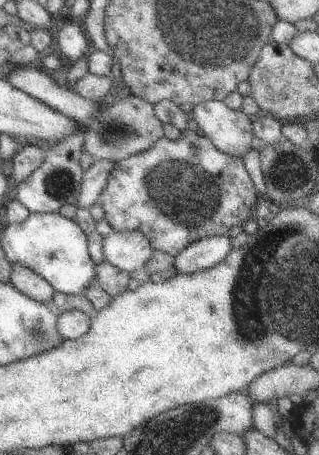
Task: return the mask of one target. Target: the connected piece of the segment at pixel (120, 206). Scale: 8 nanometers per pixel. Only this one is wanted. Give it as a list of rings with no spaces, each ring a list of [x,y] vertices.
[[[184,129],[180,138],[171,141],[164,136],[146,152],[121,160],[110,173],[106,188],[100,196],[104,217],[114,231],[141,230],[154,250],[178,256],[194,241],[228,235],[232,226],[243,226],[254,217],[258,193],[244,167],[242,157],[233,157],[222,152],[208,138],[194,130]]]

